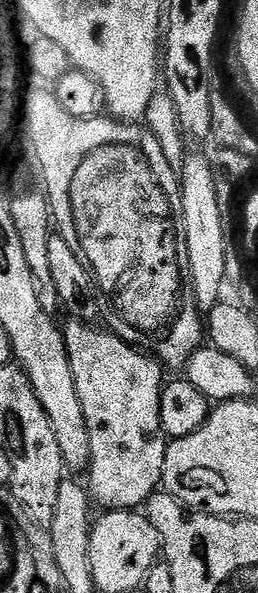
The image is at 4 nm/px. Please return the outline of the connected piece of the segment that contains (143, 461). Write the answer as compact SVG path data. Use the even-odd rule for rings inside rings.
M71 321L68 327L62 328L69 365L73 369L73 381L77 381L77 397L81 397L81 409L85 409L85 421L89 425L89 494L94 506L103 511L130 511L142 508L160 490L163 481L169 442L161 425L161 393L165 386L165 371L158 359L117 338L114 331L95 326L99 325Z

